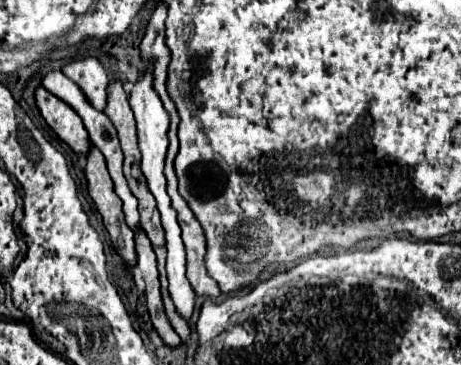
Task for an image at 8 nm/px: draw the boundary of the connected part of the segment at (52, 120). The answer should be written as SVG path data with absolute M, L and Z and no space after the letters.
M41 85L35 91L35 103L37 103L43 119L59 135L59 139L63 139L75 153L87 153L87 149L89 149L87 131L85 131L79 115L75 115L75 111L71 111L71 107L67 107L67 103L61 103L59 97L51 95Z

